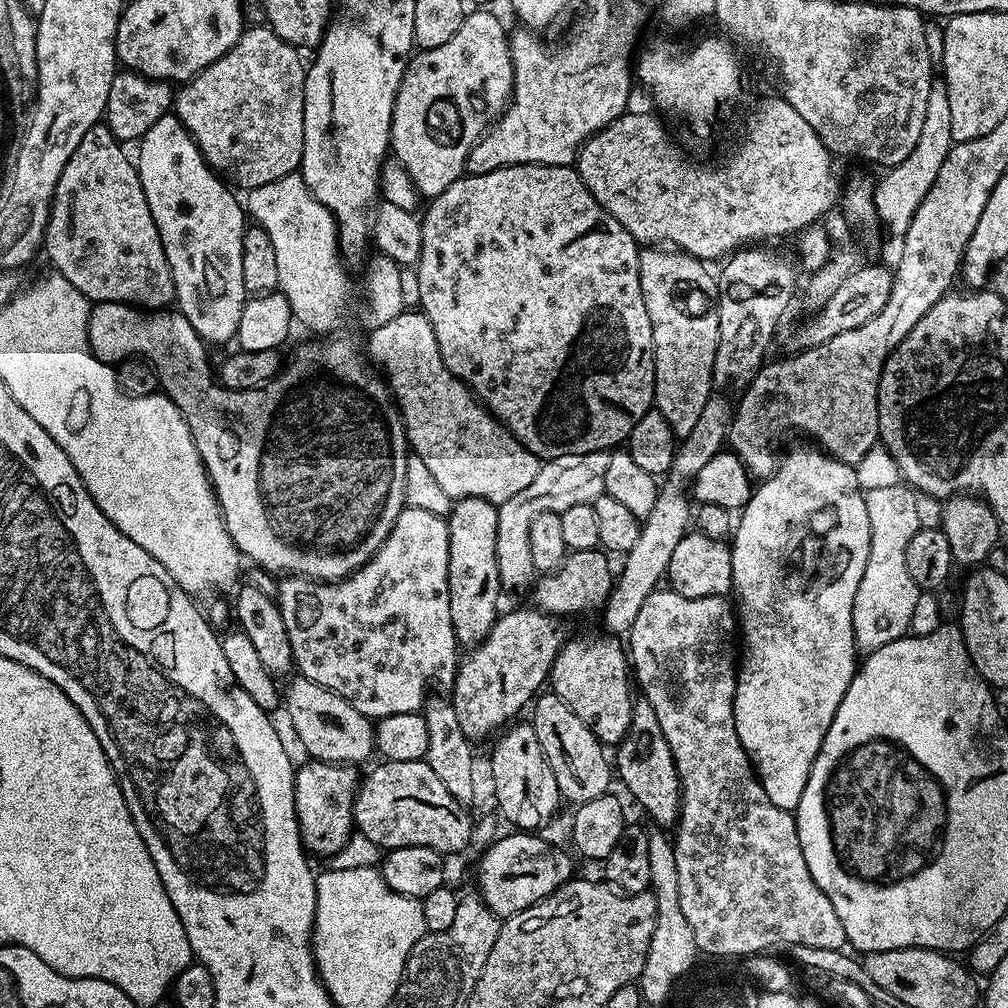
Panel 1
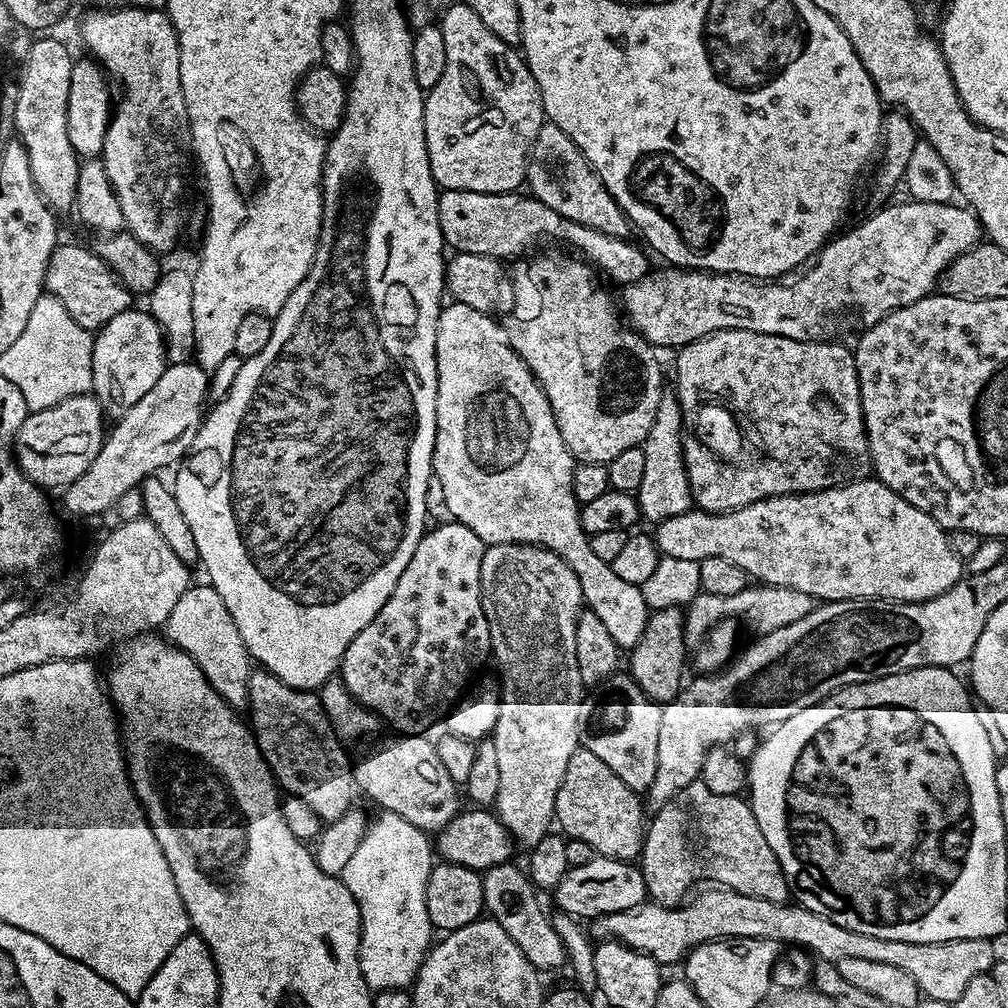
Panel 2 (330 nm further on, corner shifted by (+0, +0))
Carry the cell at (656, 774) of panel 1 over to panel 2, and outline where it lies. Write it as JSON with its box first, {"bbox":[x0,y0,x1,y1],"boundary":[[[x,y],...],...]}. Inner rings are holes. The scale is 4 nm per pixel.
{"bbox":[638,779,790,906],"boundary":[[[701,779],[690,782],[686,790],[678,790],[678,794],[674,794],[674,798],[670,798],[666,806],[647,821],[638,867],[644,876],[648,896],[665,906],[681,903],[697,887],[695,884],[699,880],[708,880],[704,882],[779,904],[785,903],[790,896],[788,880],[780,869],[774,850],[770,850],[770,842],[766,842],[766,834],[762,834],[762,826],[758,826],[758,818],[754,818],[751,803],[740,794],[714,794],[714,790],[710,790]]]}

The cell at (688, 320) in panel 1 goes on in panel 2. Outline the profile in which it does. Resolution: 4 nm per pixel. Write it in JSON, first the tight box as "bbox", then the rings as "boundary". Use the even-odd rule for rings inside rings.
{"bbox":[634,395,693,522],"boundary":[[[661,395],[650,434],[646,434],[642,445],[645,454],[645,465],[642,473],[642,486],[634,493],[640,503],[640,514],[645,521],[659,522],[682,514],[693,507],[690,482],[687,480],[682,440],[685,436],[684,412],[681,401],[675,395]]]}

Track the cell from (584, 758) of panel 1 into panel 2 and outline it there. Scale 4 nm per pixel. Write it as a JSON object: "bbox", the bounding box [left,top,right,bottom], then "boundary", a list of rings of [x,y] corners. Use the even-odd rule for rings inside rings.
{"bbox":[555,747,646,862],"boundary":[[[579,747],[576,753],[570,758],[570,766],[566,766],[566,774],[562,778],[562,786],[556,795],[556,818],[555,823],[560,824],[559,831],[565,837],[577,840],[578,842],[586,842],[586,846],[590,846],[593,853],[597,856],[609,856],[615,860],[623,860],[632,862],[640,855],[640,847],[644,845],[644,833],[646,831],[646,808],[642,803],[641,797],[630,790],[630,786],[626,786],[626,782],[622,782],[622,778],[618,778],[618,774],[614,774],[614,770],[610,770],[610,766],[606,766],[606,762],[602,762],[602,758],[598,758],[595,754],[590,754],[590,750]]]}

